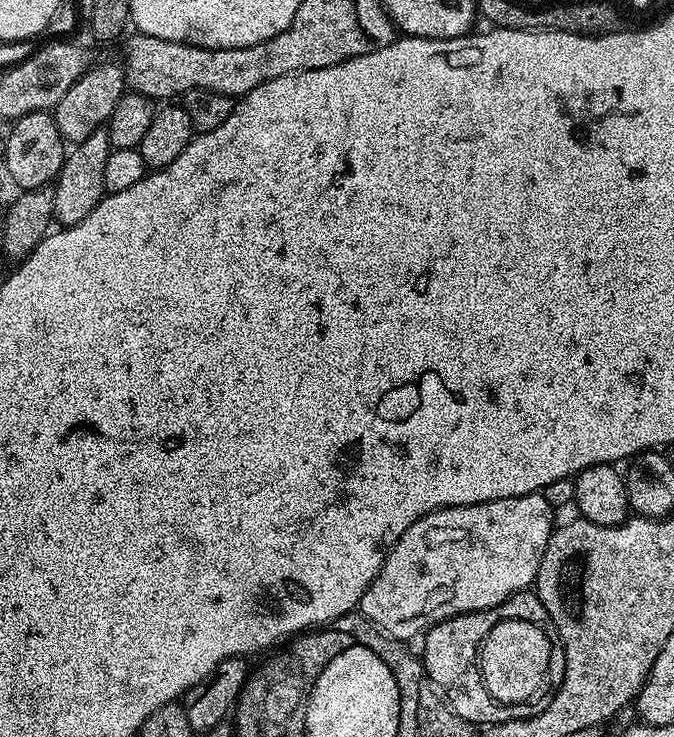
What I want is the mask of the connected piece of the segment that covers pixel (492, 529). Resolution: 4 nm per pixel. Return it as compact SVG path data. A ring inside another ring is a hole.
M531 492L530 494L522 494L518 498L498 498L491 500L489 504L467 504L457 508L440 508L436 512L418 518L418 522L414 522L414 526L410 526L406 530L406 534L402 534L402 538L398 538L396 545L388 549L388 555L384 557L374 582L370 582L366 594L362 594L358 605L360 615L365 616L370 622L374 622L388 636L408 642L411 641L411 636L417 635L416 637L419 637L427 632L433 624L448 620L451 616L461 616L467 612L484 612L488 608L499 608L502 602L509 600L516 592L523 592L535 585L538 566L542 562L542 554L546 550L548 539L552 537L554 531L552 516L554 516L554 510L550 506L550 502L546 502L543 494Z

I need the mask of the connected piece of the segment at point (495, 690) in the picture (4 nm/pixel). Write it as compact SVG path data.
M500 619L487 632L478 653L478 667L484 688L493 700L521 705L541 688L552 658L552 646L546 635L545 629L524 619Z

